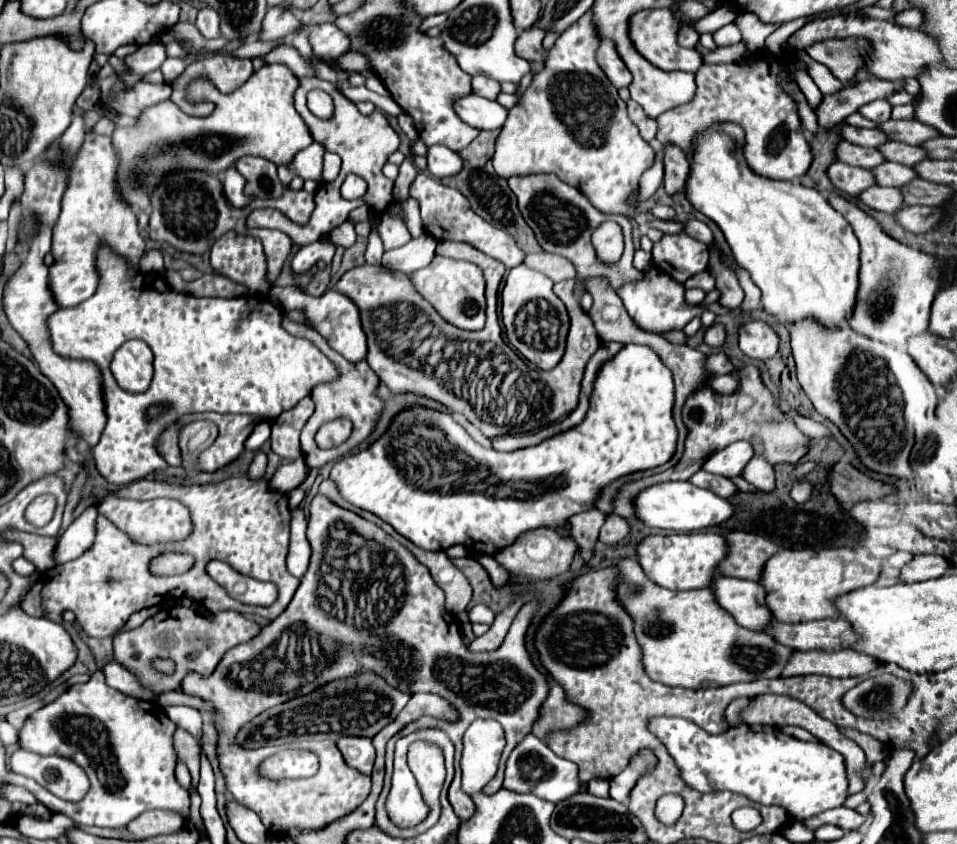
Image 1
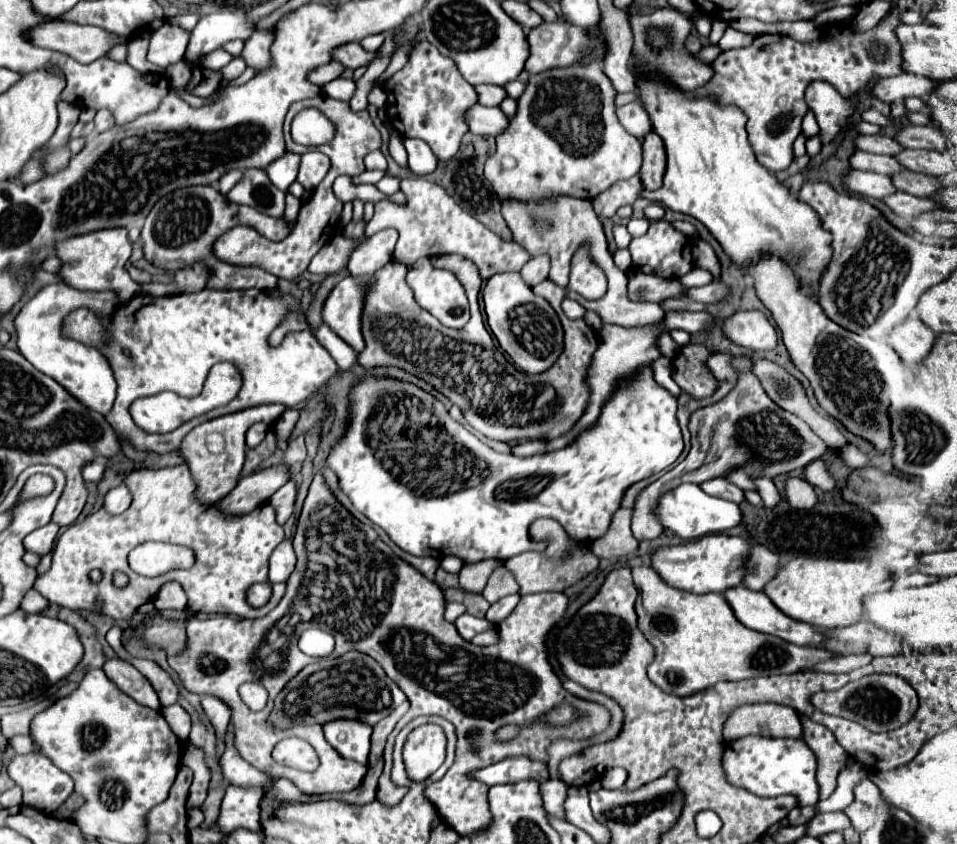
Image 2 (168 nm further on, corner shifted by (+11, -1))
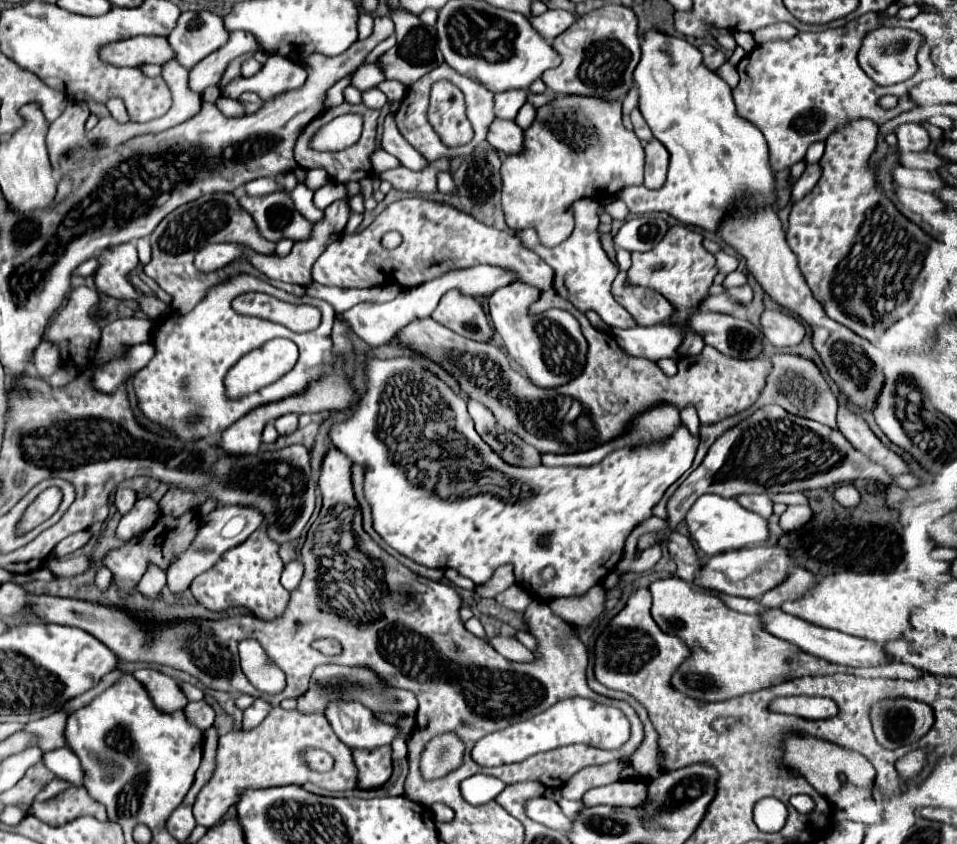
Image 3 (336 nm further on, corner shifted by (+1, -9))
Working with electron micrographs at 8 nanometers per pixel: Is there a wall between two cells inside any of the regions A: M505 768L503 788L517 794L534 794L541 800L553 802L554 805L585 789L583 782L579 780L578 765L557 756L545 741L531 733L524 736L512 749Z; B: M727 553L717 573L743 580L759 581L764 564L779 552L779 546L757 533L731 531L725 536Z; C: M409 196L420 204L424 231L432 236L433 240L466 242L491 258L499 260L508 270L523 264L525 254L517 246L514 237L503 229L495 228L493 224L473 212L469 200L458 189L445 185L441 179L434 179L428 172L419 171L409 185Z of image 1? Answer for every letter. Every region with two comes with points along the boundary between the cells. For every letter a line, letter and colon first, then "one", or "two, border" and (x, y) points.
A: one
B: one
C: one

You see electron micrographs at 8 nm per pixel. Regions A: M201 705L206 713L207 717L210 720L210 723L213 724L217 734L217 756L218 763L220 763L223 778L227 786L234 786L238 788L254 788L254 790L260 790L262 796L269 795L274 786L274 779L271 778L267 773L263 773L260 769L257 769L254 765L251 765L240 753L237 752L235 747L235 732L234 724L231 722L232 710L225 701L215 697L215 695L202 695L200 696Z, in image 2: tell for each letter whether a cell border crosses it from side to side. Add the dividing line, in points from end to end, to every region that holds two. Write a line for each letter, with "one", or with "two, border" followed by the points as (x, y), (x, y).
A: two, border (230, 721), (223, 735), (223, 749), (219, 757)

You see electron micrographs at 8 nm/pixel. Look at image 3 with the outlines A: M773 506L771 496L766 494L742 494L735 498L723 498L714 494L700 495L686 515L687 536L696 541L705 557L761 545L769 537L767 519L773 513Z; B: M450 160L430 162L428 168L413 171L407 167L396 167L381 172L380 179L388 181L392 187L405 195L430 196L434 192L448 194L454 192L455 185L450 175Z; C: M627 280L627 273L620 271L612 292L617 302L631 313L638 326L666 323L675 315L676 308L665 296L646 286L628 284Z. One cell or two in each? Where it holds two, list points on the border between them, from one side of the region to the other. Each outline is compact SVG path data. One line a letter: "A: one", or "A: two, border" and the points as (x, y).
A: two, border (733, 498), (738, 504), (760, 514), (766, 520)
B: two, border (449, 172), (440, 171), (435, 176), (438, 191)
C: one

